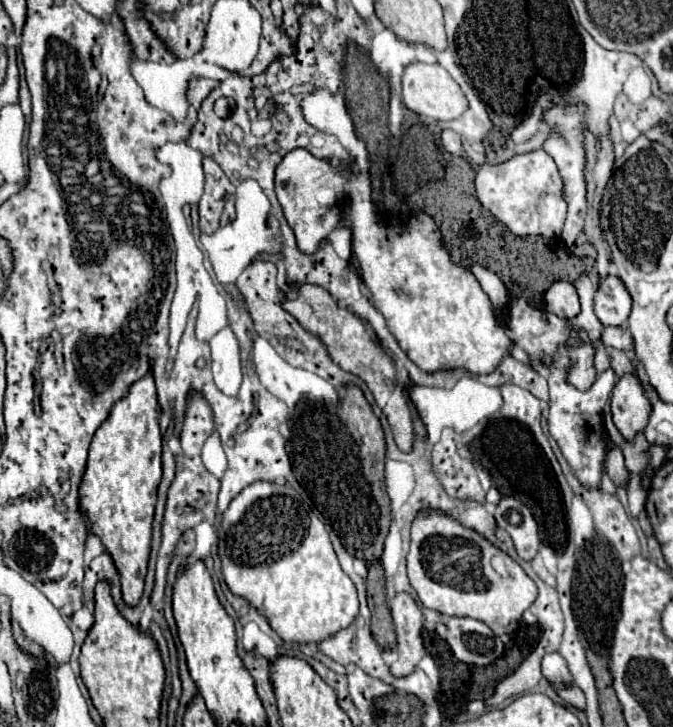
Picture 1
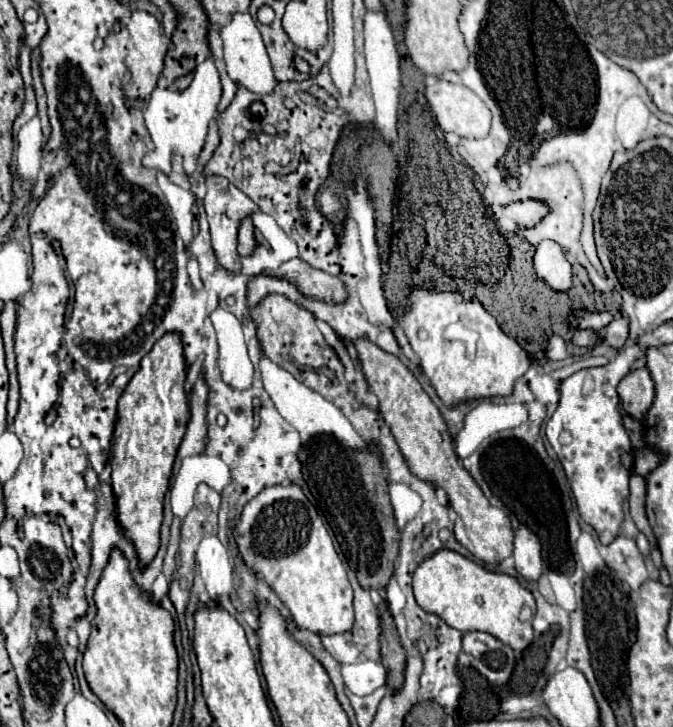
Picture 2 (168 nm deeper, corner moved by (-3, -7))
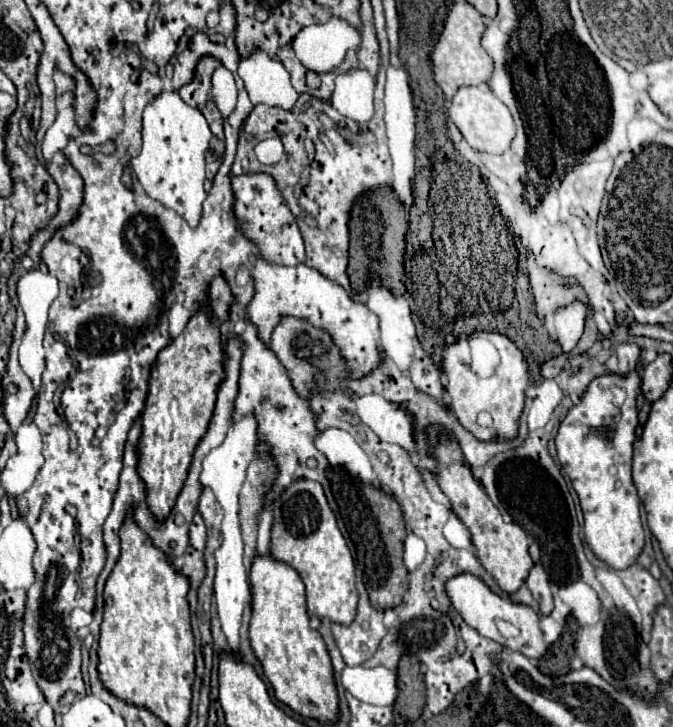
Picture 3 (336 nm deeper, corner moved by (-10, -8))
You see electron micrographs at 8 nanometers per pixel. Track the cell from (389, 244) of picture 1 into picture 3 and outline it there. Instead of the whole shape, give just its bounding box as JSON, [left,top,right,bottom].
[443,331,529,441]

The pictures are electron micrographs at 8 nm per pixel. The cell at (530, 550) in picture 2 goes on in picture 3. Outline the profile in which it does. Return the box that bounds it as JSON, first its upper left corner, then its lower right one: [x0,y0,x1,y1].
[527,563,553,615]

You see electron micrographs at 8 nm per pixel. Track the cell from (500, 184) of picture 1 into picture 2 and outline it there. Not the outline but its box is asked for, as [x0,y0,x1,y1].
[502,200,548,226]

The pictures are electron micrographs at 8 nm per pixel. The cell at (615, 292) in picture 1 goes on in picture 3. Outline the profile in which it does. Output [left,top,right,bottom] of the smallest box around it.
[615,341,641,375]

